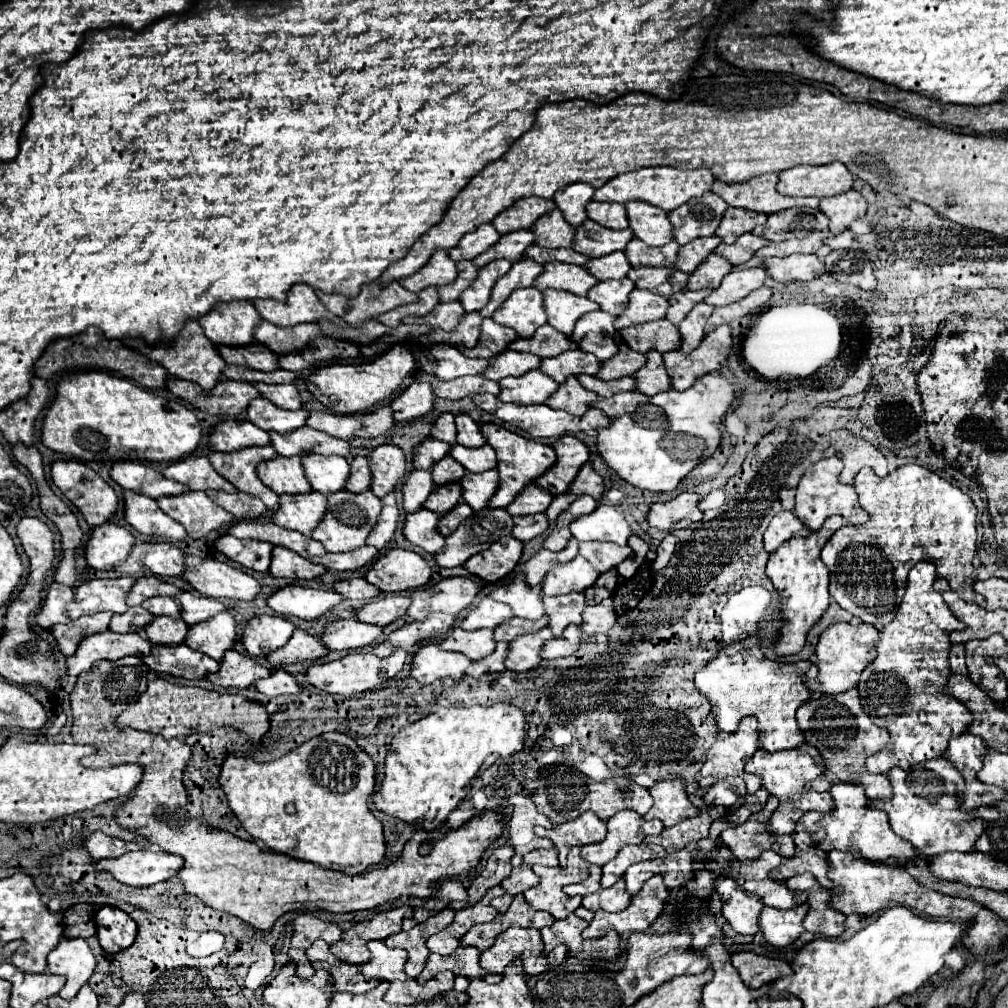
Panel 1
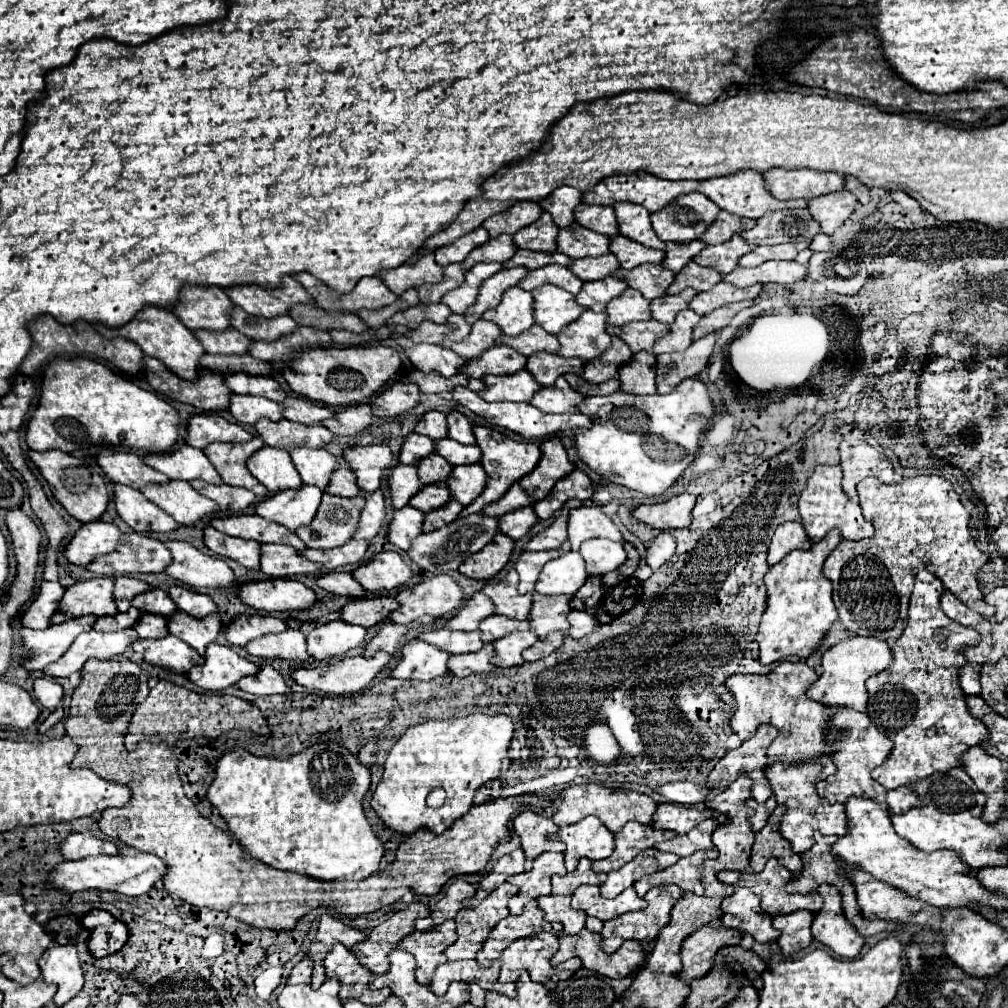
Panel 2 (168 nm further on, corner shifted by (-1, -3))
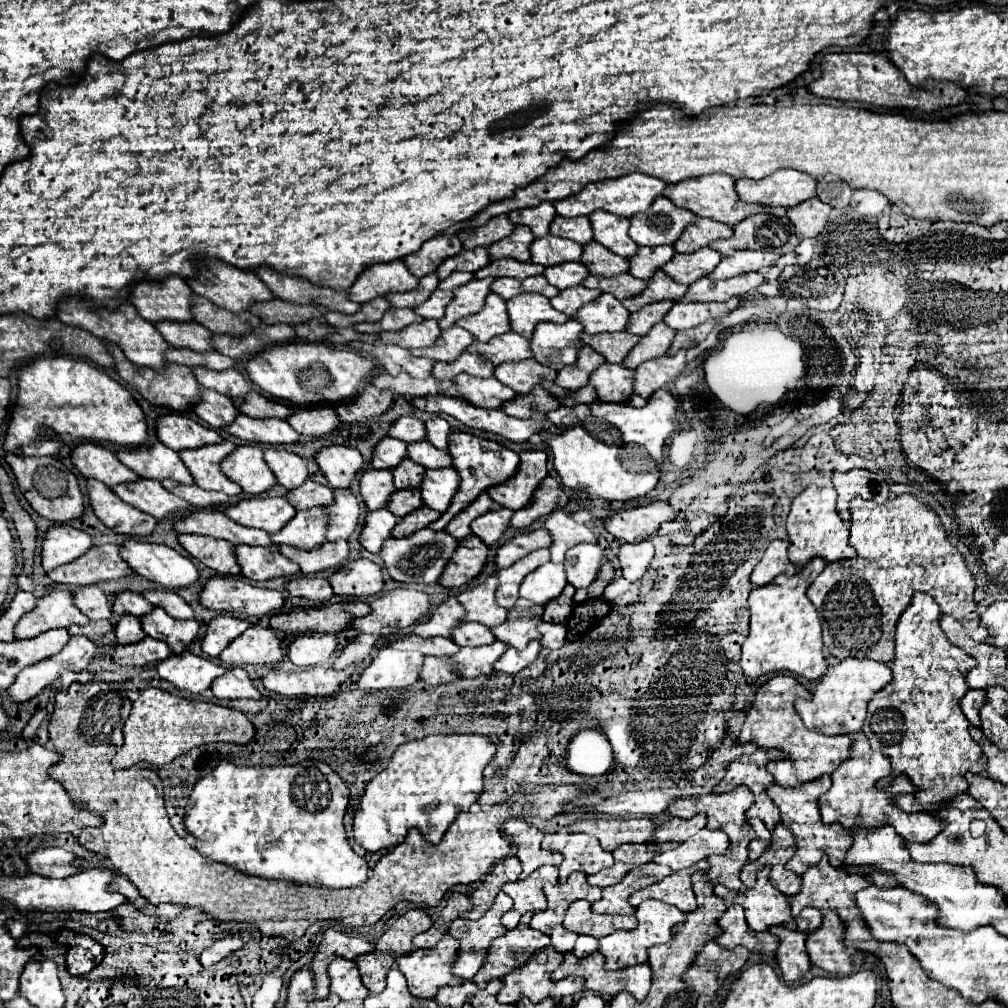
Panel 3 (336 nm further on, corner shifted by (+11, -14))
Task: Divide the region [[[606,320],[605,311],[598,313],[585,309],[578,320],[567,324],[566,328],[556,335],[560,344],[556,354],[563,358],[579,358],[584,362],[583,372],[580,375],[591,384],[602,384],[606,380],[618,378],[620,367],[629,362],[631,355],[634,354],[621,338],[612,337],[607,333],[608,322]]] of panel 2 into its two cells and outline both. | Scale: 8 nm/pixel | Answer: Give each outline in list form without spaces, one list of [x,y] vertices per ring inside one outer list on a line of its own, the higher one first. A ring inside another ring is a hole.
[[[585,309],[578,320],[567,324],[556,337],[559,350],[556,354],[563,358],[579,358],[582,362],[593,360],[602,355],[611,346],[611,337],[607,333],[607,314]]]
[[[613,336],[610,348],[597,358],[585,362],[580,375],[591,384],[602,384],[606,380],[618,378],[620,367],[629,362],[632,354],[634,352],[631,352],[631,349],[621,338]]]

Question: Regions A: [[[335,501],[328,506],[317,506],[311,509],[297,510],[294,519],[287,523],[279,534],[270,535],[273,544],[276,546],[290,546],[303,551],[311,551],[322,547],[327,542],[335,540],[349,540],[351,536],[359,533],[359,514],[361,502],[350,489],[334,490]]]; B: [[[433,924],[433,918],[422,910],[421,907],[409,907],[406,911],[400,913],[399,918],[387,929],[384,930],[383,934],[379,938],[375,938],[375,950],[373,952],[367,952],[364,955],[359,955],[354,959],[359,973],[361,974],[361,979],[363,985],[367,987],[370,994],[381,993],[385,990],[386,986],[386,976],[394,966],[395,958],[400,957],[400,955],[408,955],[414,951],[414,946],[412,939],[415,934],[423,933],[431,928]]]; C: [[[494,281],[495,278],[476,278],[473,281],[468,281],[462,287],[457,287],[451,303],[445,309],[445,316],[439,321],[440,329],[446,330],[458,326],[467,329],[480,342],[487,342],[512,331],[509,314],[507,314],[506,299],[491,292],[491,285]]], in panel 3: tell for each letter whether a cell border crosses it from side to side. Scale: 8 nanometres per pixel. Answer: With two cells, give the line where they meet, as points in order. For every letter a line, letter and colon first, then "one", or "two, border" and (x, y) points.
A: two, border (327, 506), (327, 514), (329, 516), (329, 526), (325, 534), (327, 541)
B: one
C: two, border (492, 292), (486, 297), (483, 308), (474, 314), (463, 316), (456, 325)

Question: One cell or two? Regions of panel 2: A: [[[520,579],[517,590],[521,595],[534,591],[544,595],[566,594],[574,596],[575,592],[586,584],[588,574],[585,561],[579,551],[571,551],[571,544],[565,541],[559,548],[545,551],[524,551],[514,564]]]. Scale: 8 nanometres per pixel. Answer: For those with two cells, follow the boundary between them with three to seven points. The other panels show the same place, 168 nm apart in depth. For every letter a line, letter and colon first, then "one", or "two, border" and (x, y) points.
A: two, border (570, 551), (551, 559), (540, 570), (535, 582), (535, 590)

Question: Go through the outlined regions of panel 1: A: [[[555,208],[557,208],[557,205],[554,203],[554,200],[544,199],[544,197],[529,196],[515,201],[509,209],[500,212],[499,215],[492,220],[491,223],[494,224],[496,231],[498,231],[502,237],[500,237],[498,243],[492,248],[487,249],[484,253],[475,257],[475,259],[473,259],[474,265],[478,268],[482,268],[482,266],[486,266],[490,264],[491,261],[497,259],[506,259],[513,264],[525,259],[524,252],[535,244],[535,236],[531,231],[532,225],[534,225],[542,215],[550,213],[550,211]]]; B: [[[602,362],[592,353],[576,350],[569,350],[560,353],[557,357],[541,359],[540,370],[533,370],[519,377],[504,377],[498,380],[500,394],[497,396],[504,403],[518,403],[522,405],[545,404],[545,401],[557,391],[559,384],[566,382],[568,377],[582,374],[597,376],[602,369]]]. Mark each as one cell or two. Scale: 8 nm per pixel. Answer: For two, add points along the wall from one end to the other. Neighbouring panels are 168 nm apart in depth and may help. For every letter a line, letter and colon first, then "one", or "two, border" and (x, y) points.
A: two, border (530, 230), (520, 229), (506, 232), (502, 235)
B: two, border (538, 370), (542, 370), (558, 384)

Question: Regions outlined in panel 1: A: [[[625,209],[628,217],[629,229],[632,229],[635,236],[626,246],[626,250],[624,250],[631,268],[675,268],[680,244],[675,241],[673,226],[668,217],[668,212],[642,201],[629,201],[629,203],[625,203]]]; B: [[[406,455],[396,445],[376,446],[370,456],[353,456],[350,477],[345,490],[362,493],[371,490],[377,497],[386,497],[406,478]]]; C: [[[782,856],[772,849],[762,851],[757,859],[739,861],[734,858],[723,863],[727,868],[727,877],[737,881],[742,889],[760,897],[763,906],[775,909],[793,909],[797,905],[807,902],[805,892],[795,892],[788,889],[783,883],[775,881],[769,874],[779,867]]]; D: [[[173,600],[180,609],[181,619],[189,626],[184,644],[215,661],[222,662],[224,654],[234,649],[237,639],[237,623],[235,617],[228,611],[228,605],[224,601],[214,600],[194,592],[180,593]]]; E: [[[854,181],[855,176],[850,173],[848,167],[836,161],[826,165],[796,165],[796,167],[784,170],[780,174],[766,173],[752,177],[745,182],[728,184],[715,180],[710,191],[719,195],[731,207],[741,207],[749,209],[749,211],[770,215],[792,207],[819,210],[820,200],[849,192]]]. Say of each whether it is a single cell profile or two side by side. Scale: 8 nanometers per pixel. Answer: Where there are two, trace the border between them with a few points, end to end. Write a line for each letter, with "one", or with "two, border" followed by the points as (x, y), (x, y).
A: two, border (635, 236), (650, 246), (660, 246), (670, 240), (674, 241)
B: two, border (369, 456), (369, 468), (372, 477), (370, 489)
C: one
D: two, border (227, 610), (218, 612), (206, 620), (189, 626)
E: two, border (779, 174), (776, 188), (782, 194), (795, 197), (815, 196), (819, 200)

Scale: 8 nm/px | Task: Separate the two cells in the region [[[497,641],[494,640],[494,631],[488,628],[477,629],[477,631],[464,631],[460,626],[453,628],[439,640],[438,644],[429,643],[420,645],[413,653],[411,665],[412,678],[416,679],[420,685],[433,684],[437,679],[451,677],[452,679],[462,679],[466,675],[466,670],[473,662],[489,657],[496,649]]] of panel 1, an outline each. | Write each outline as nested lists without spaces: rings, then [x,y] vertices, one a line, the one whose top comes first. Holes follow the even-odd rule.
[[[453,626],[438,644],[445,651],[462,653],[476,662],[494,653],[497,641],[494,640],[494,631],[488,628],[464,631],[460,626]]]
[[[435,643],[420,645],[413,656],[410,675],[420,685],[433,684],[436,679],[442,679],[442,677],[462,679],[473,663],[466,655],[455,651],[445,651]]]

